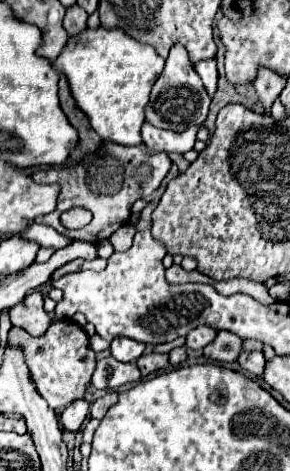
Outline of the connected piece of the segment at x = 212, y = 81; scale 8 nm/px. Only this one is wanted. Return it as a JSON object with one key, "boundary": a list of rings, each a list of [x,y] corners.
{"boundary":[[[215,58],[195,64],[195,70],[197,70],[197,74],[201,76],[201,80],[203,80],[207,92],[213,96],[215,90],[217,90],[217,64],[215,64]]]}

